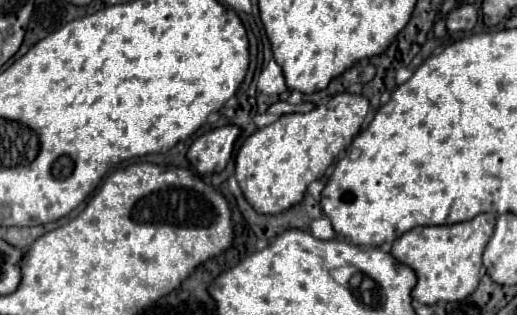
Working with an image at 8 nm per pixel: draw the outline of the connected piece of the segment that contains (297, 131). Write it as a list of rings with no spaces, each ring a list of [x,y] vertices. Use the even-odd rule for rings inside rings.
[[[338,93],[308,113],[282,115],[272,125],[254,131],[236,153],[236,181],[246,201],[258,213],[282,213],[300,203],[306,187],[320,179],[336,157],[352,143],[368,113],[368,99]]]

